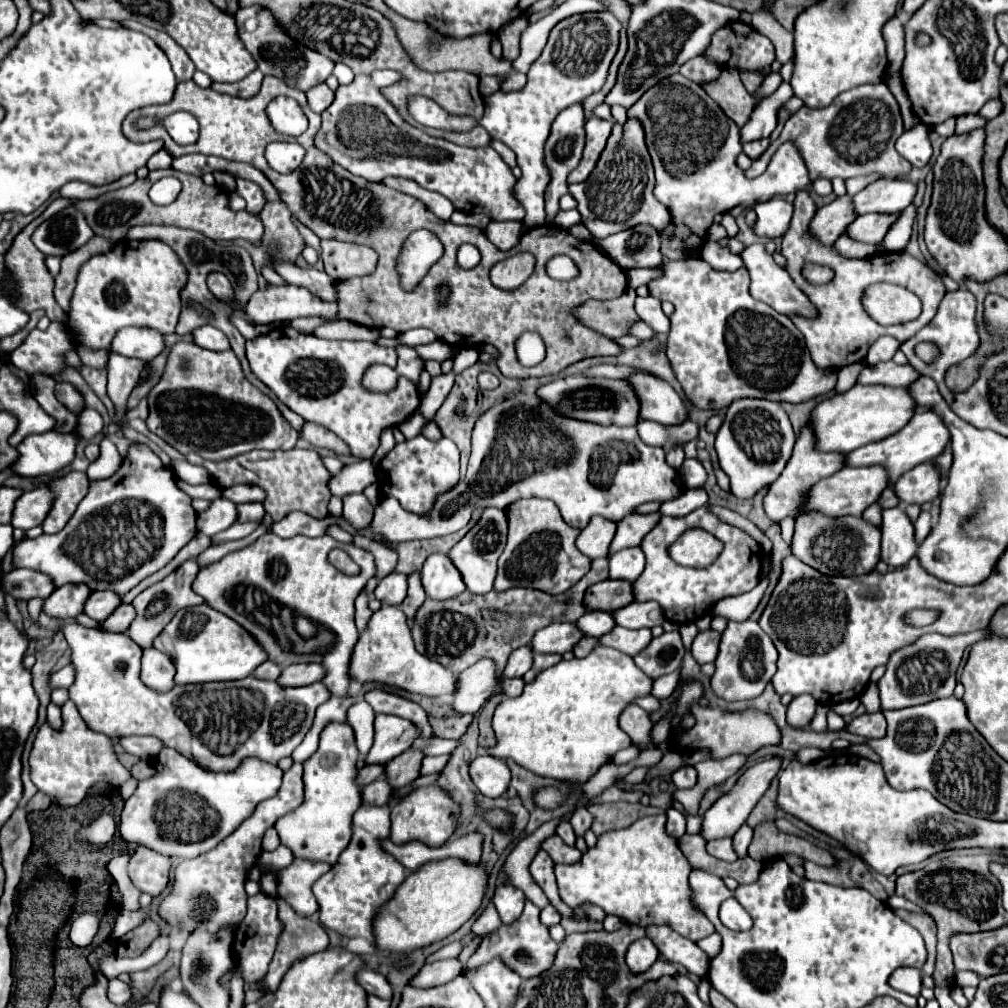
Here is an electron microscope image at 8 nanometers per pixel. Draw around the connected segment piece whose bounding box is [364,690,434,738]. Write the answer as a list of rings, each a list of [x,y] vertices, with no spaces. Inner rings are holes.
[[[370,690],[364,694],[364,700],[374,708],[374,712],[378,714],[394,714],[400,718],[408,718],[410,722],[414,722],[420,730],[422,730],[422,738],[432,738],[434,732],[428,724],[426,712],[422,710],[420,704],[406,700],[402,696],[384,692],[384,690]]]

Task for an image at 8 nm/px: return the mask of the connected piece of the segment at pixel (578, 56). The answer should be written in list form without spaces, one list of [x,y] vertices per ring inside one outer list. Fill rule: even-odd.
[[[586,12],[564,18],[554,26],[540,58],[528,70],[528,84],[518,92],[494,92],[486,96],[486,112],[480,124],[488,134],[504,142],[516,154],[522,176],[514,186],[514,198],[526,210],[524,224],[528,228],[544,226],[544,190],[550,184],[550,168],[544,162],[544,144],[550,136],[554,118],[568,106],[586,100],[598,92],[608,76],[608,68],[620,44],[620,20],[610,12]]]

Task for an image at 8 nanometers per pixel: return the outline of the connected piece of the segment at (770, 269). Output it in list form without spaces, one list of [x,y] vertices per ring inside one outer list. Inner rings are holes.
[[[752,244],[748,246],[742,254],[742,260],[750,272],[750,278],[752,278],[752,284],[750,284],[750,294],[754,294],[756,300],[762,300],[766,302],[768,306],[772,306],[774,310],[778,310],[780,314],[804,314],[808,318],[816,316],[816,308],[810,306],[810,300],[806,298],[806,294],[802,290],[798,290],[798,286],[794,286],[792,278],[788,276],[788,272],[778,266],[774,260],[772,260],[772,254],[766,252],[764,244]]]

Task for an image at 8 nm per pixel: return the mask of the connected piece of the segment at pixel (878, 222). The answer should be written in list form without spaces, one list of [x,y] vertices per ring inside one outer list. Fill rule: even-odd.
[[[864,214],[858,216],[850,228],[848,234],[856,240],[868,242],[868,244],[880,244],[890,226],[898,220],[900,214]]]

